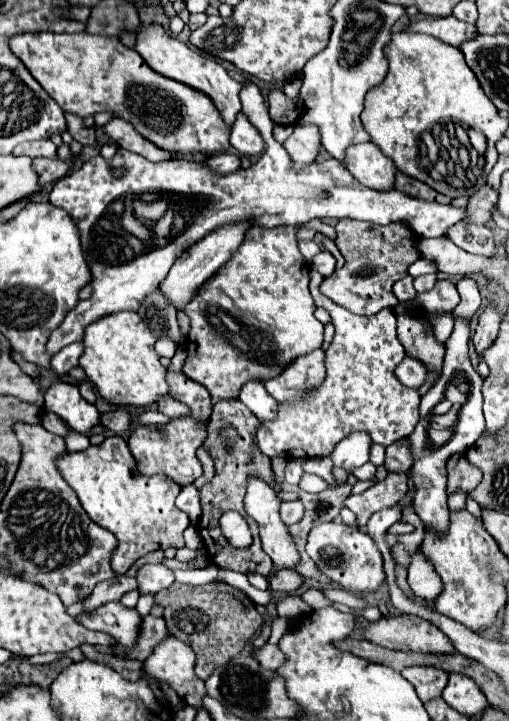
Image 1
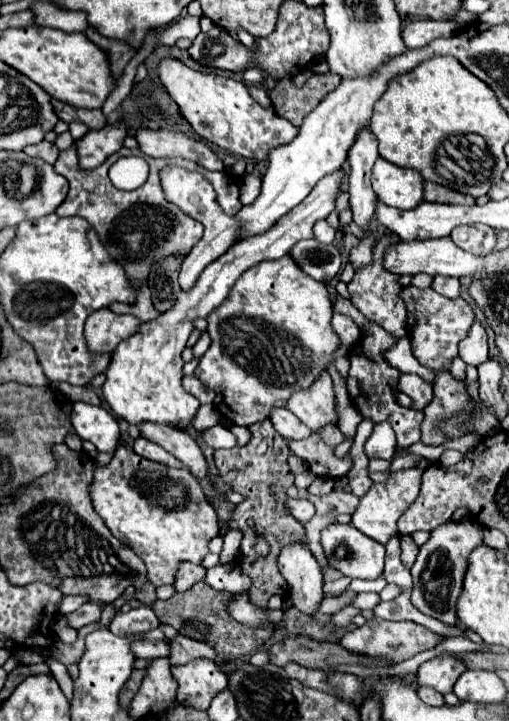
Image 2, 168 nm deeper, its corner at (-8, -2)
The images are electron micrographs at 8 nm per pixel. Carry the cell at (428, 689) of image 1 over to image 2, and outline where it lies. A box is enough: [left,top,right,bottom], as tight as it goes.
[415,656,467,694]

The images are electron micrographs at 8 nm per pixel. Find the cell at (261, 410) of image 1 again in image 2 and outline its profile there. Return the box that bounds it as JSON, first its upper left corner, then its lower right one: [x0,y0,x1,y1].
[271,408,311,440]

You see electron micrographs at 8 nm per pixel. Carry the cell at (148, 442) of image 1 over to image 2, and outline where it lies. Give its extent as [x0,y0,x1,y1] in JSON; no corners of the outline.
[133,438,183,468]

